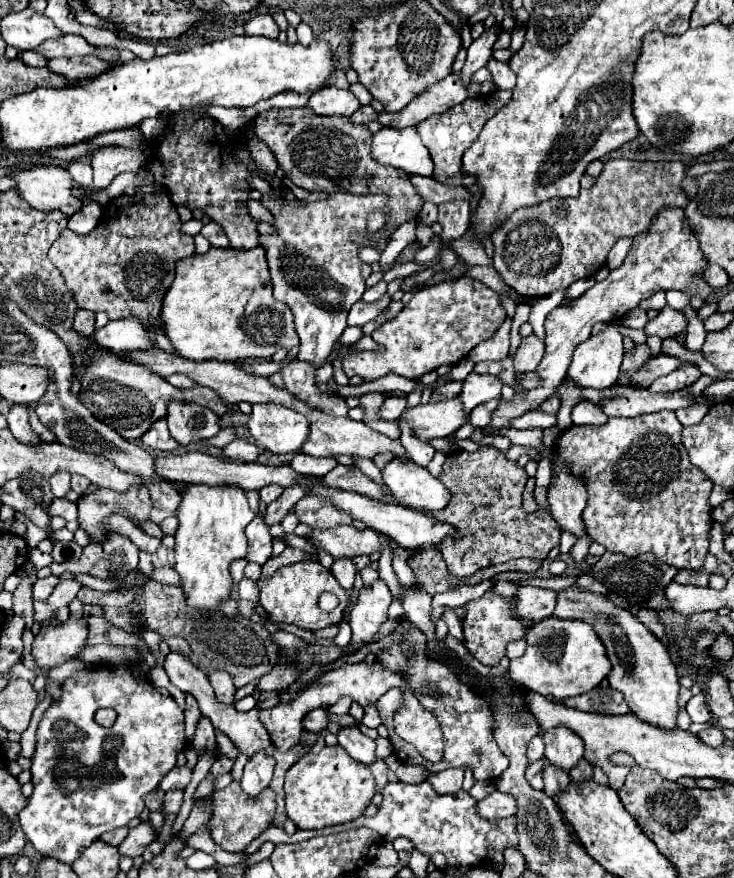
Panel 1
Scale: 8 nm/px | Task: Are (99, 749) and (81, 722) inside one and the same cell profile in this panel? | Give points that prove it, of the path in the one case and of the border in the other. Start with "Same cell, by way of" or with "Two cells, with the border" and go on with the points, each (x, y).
Same cell, by way of (96, 738)

